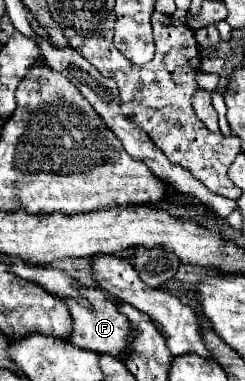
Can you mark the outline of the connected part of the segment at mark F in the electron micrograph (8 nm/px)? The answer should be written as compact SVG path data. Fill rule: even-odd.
M84 286L82 298L86 298L90 306L82 306L74 298L66 298L68 310L72 314L72 326L74 326L68 340L78 348L86 348L86 350L92 350L96 354L110 354L114 358L120 358L122 352L126 352L126 348L130 346L130 340L132 340L128 318L118 312L116 302L112 302L112 298L106 296L106 292L100 290L100 288Z

